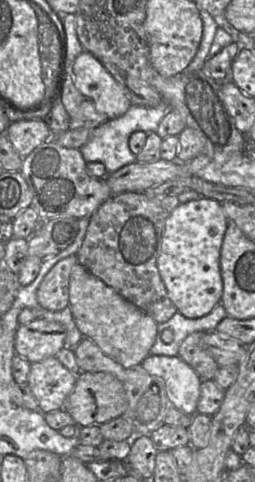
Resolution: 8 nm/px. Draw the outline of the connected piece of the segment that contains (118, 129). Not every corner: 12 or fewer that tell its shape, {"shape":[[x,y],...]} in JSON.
{"shape":[[132,104],[92,130],[84,160],[108,173],[136,162],[137,131],[155,133],[170,106]]}

